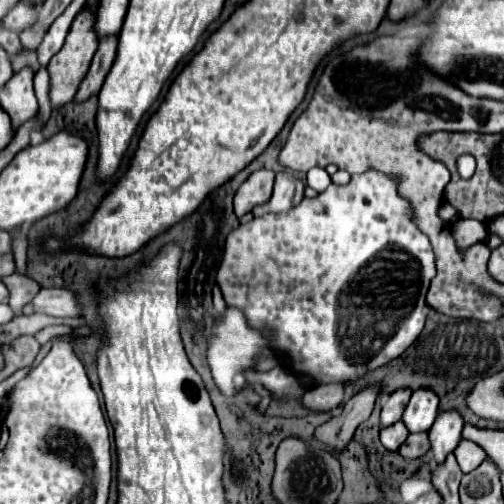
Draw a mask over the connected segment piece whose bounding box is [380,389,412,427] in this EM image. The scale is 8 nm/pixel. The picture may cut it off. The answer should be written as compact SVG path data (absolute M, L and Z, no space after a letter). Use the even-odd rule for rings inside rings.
M398 389L390 395L388 403L382 407L382 417L380 417L382 427L388 427L388 425L402 419L402 413L404 413L408 401L410 401L410 395L412 395L410 389Z

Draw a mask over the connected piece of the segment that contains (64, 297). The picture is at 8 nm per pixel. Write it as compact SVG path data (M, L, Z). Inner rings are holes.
M40 289L38 295L32 299L34 311L44 313L44 315L52 315L52 317L80 317L82 309L76 301L74 291L70 289Z

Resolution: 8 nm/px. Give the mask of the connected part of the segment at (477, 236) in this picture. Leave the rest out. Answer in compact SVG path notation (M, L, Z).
M458 219L454 223L452 235L460 249L468 249L470 245L484 241L488 237L488 229L484 223L478 223L474 219Z

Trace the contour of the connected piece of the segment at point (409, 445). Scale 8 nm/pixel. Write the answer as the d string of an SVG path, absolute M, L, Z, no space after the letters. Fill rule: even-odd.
M410 433L408 439L404 441L404 445L398 449L398 453L400 453L402 457L408 457L408 459L418 459L418 457L422 457L428 449L430 449L428 433Z

